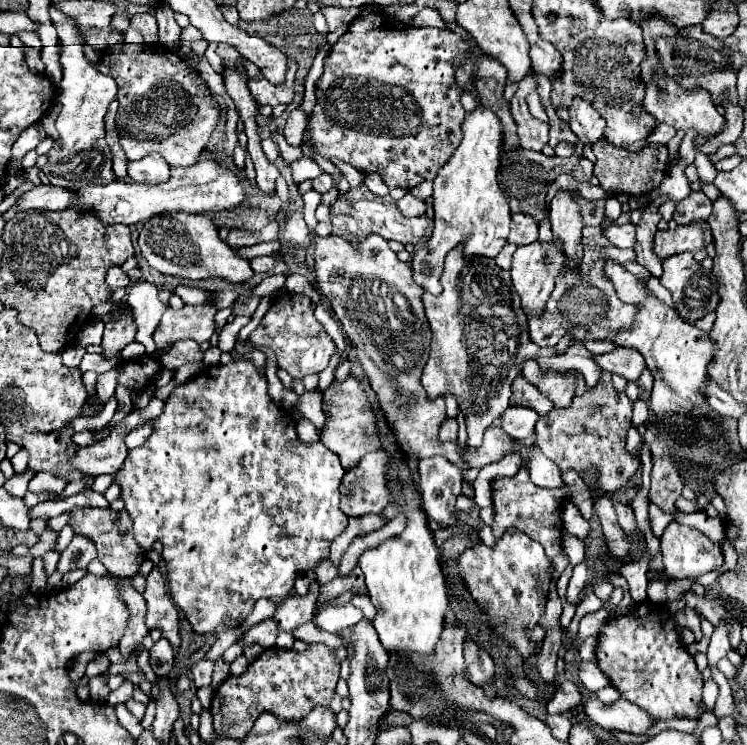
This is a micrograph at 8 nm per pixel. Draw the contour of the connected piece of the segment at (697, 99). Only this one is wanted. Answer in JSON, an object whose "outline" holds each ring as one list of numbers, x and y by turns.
{"outline":[[649,18,645,22,639,22,639,26,643,28,643,36,645,36,645,50,647,50,647,58,645,62,641,64,641,70,643,70,643,78,645,78,645,100,643,100,643,108,655,116,657,122,665,122,669,126,673,126,675,130,695,130,695,138,693,138,693,144,699,142,699,138,713,138,717,136,721,130,723,130,723,124,725,124,725,118,717,112,717,108,713,106,711,102,711,96,705,94,705,90,693,90,693,92,685,92,681,90,671,78,667,78,665,70,655,70,657,64,659,64,659,58,657,58,657,52,655,52,655,46,653,42,661,36,675,36,677,34,677,28,671,26,669,22,661,22,659,18]]}

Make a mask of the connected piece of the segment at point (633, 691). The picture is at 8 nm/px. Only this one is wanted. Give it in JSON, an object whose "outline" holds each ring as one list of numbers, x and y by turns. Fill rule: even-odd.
{"outline":[[645,600,637,604,633,614,627,614,625,618,609,618,599,630,595,656,597,656,599,668,611,680,611,684,621,692,621,696,631,704,643,708,653,720,671,720,679,716,697,720,703,676,697,670,691,654,687,654,687,650,681,646,679,634,675,630,675,622,667,610,667,604,655,604]]}

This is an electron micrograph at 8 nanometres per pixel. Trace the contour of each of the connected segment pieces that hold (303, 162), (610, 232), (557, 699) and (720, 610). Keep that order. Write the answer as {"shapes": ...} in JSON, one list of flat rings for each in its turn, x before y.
{"shapes":[[[301,158,301,160,291,164,293,182,303,182,303,180,309,180,309,178,317,178,321,174,323,174,323,170,319,168,319,164,313,158]],[[611,224,611,226,601,226,605,238,609,238,615,246,619,248,633,248,635,246,635,226,633,224]],[[563,682,555,694,553,694,553,700,547,704,547,712,549,714,563,714,575,706,581,704,581,694,579,694,579,688,573,684,573,682]],[[685,592,683,598,687,600,689,608,697,610,697,614,703,616,705,620,709,620,713,626,717,626,717,622,729,618,729,612,719,602,713,602,713,600,707,600,707,598,699,598,693,592]]]}

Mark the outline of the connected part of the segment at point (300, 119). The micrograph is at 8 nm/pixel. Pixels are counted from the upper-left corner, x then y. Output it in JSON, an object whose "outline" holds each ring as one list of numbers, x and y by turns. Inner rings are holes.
{"outline":[[297,106,289,112,289,118,285,122,285,128,283,128,283,136,285,140,291,144,291,146,299,146,301,140,303,140,303,130,307,126,307,114]]}

